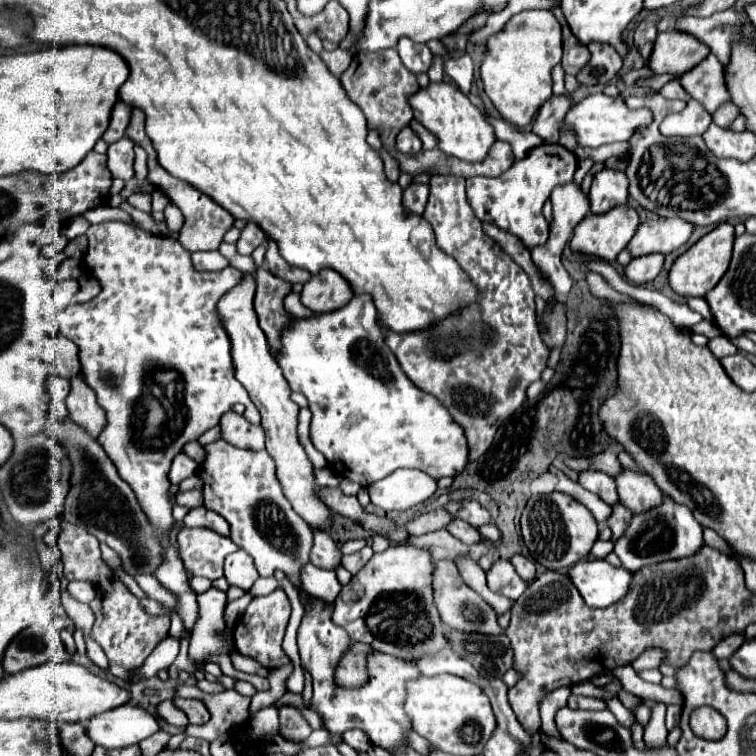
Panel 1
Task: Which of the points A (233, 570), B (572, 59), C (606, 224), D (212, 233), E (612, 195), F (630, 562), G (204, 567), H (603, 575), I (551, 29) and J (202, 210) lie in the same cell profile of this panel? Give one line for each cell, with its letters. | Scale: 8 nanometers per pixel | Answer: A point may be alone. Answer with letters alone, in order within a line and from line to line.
A
B
C
D J
E
F
G
H
I

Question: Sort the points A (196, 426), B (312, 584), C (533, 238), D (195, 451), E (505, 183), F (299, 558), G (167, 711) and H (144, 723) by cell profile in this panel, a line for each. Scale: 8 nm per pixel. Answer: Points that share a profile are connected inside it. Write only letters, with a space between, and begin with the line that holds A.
A
B
C E
D
F
G
H

